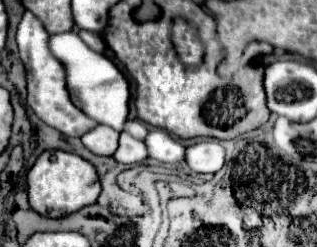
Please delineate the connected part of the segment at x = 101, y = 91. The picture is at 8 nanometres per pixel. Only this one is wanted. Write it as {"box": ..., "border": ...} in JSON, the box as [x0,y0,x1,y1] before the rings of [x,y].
{"box":[51,32,129,132],"border":[[[75,32],[69,34],[57,34],[51,36],[51,52],[53,56],[65,66],[67,72],[67,86],[73,94],[75,104],[93,120],[99,124],[107,124],[115,128],[117,132],[123,130],[123,124],[127,122],[129,114],[129,82],[119,72],[119,68],[105,58],[103,54],[93,52]]]}

